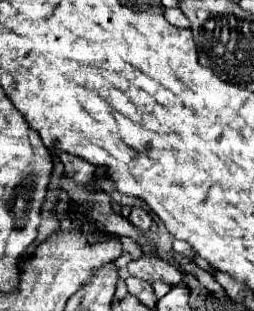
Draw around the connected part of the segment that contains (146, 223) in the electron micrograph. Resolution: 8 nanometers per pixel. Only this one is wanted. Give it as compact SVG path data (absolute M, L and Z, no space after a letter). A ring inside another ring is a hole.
M132 208L128 220L130 220L138 230L142 230L142 232L148 232L148 230L150 230L150 224L152 224L152 218L150 218L150 214L148 214L144 208Z

